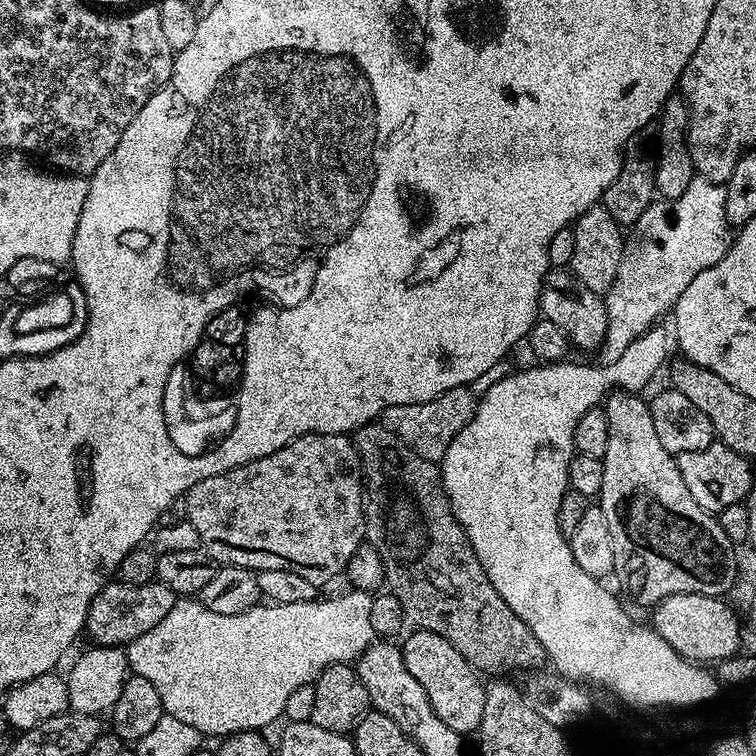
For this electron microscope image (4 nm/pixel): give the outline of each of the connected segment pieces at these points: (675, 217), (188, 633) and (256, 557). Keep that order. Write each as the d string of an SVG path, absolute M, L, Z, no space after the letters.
M696 176L690 186L686 186L686 194L682 194L673 200L654 202L638 218L634 225L636 237L629 239L626 244L626 251L618 278L614 278L614 286L604 296L606 306L606 338L598 349L598 360L601 364L613 364L622 358L622 350L634 342L648 328L653 327L664 315L671 313L675 309L680 295L702 270L717 264L728 252L730 243L730 225L726 218L726 187L723 184L710 182L704 176Z
M359 590L347 591L342 593L341 596L332 596L329 600L317 598L310 602L290 602L289 604L264 602L242 614L214 614L214 610L206 610L206 606L202 606L199 599L177 599L176 604L170 610L170 614L166 614L166 618L162 618L162 622L158 622L158 626L154 626L154 630L142 634L139 638L131 640L127 644L128 667L135 675L146 678L146 682L154 685L154 690L158 690L158 698L162 698L162 706L167 715L194 726L194 730L198 730L201 737L216 736L215 738L223 738L232 735L234 732L264 730L267 724L274 723L276 719L279 721L283 717L286 710L286 701L290 699L290 693L293 690L298 690L298 686L313 683L320 672L326 670L332 664L346 664L359 660L361 654L377 639L374 626L370 626L372 596Z
M311 432L291 440L282 450L274 450L274 454L266 454L266 458L258 458L254 462L246 462L234 470L226 470L222 474L214 474L210 478L202 478L183 497L188 511L188 520L198 530L198 538L203 551L221 565L233 564L239 568L250 568L253 572L266 570L291 570L306 582L317 586L328 584L336 575L343 573L348 567L350 558L358 551L366 540L364 531L364 474L360 471L360 455L356 453L356 445L344 434L318 434Z

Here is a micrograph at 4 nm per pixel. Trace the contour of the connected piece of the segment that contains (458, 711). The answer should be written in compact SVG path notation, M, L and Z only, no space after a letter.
M416 628L408 637L403 637L404 644L400 648L400 653L404 659L406 670L410 670L410 675L416 679L426 690L426 698L430 698L430 706L450 730L461 734L475 733L482 722L482 706L484 705L485 681L478 675L477 669L450 646L442 634L434 634L430 630Z

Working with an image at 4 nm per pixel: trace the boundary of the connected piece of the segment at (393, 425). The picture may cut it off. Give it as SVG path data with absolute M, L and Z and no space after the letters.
M471 387L455 388L446 390L446 394L430 402L390 406L382 413L382 423L399 438L401 444L422 454L422 458L439 462L443 460L450 442L454 442L458 430L462 430L462 426L466 426L470 418L474 418L477 403L477 393L473 392Z

